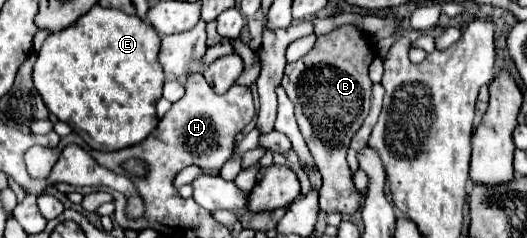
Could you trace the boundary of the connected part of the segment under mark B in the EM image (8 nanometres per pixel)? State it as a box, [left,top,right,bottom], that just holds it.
[282,25,376,215]

